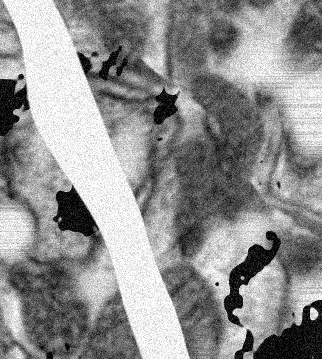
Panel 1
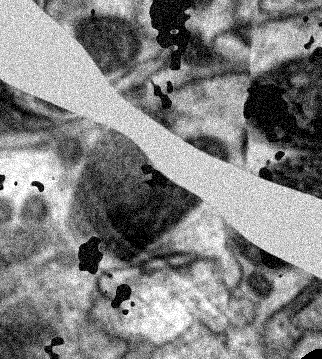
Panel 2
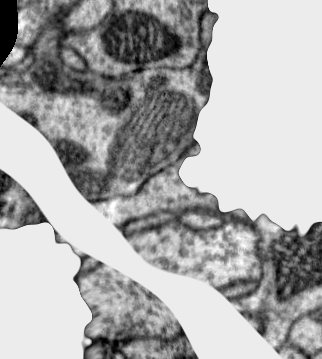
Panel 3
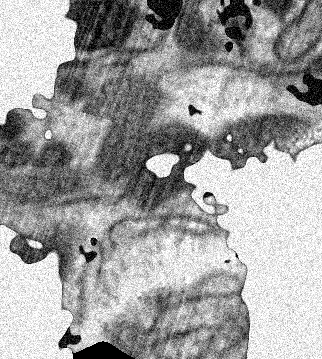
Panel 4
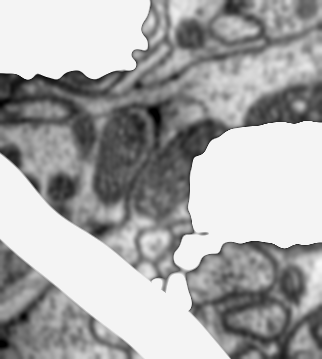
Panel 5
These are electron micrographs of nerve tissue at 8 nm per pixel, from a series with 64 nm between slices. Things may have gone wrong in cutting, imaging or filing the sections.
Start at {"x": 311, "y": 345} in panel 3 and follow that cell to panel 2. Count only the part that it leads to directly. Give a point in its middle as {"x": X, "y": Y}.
{"x": 283, "y": 333}

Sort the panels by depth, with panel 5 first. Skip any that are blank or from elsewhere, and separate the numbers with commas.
5, 2, 4, 1, 3

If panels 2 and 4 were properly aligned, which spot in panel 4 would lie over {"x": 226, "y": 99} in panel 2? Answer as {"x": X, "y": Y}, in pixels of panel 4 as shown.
{"x": 209, "y": 89}

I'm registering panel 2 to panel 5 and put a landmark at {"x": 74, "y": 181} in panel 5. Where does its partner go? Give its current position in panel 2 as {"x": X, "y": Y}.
{"x": 48, "y": 207}

